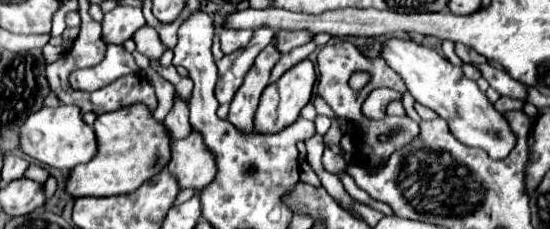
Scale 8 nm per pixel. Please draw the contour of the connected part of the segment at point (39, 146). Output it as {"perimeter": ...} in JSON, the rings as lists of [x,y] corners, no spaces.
{"perimeter":[[[63,104],[59,108],[45,106],[37,114],[31,114],[19,130],[19,146],[27,156],[37,160],[39,164],[57,170],[73,170],[77,164],[89,162],[97,150],[93,128],[83,122],[81,110],[77,106]]]}

